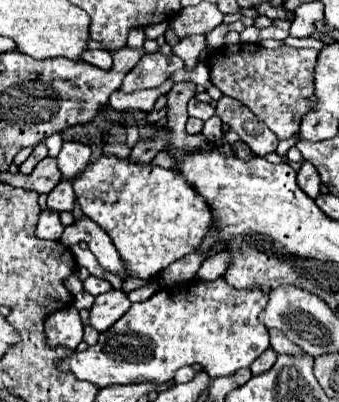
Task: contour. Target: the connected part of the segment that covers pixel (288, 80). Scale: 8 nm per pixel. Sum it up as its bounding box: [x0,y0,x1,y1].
[208,44,318,140]

